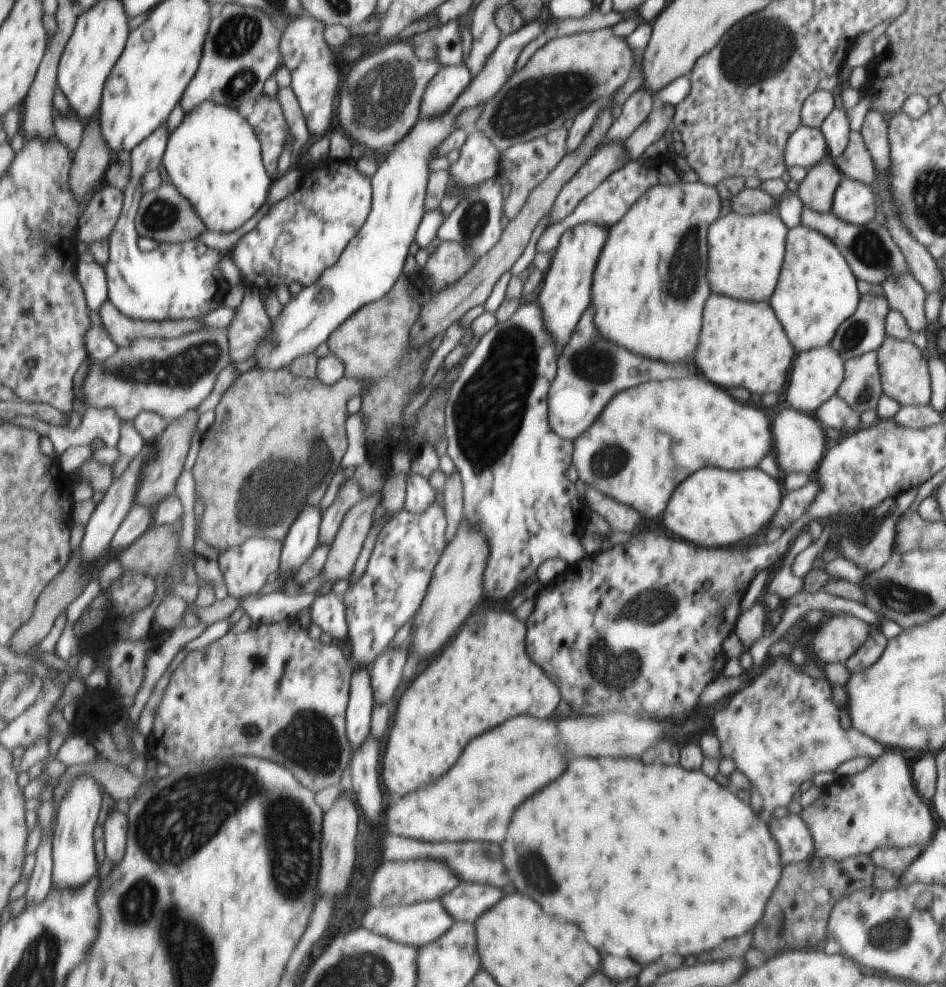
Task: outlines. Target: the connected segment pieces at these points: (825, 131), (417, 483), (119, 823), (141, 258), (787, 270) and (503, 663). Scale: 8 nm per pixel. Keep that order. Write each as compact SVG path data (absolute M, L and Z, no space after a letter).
M833 107L819 128L825 139L827 156L834 160L845 148L850 133L844 109Z
M409 471L404 478L404 503L406 511L420 513L435 503L434 488L425 477Z
M112 810L107 814L103 826L104 844L106 856L115 866L123 857L126 851L129 834L129 817L119 810Z
M165 123L130 153L132 180L125 190L122 215L108 240L110 259L105 268L107 298L123 314L146 321L201 319L220 306L217 294L220 277L218 268L225 253L207 246L201 240L183 244L161 243L152 251L139 248L140 234L136 227L136 216L145 194L142 178L148 170L159 168L159 164L163 164L169 137Z
M803 225L788 230L779 280L767 304L773 304L772 311L781 316L797 352L829 344L839 324L855 312L859 292L851 271L837 245L819 231Z
M483 605L473 611L460 628L461 636L457 636L457 640L453 640L453 644L449 644L441 656L437 654L437 660L431 660L417 674L417 678L407 684L396 703L383 756L383 786L389 788L393 796L408 795L408 792L416 791L419 786L431 783L431 780L435 782L435 778L451 768L465 742L489 730L489 726L497 726L505 718L517 714L547 718L561 700L556 683L525 654L525 626L511 612Z

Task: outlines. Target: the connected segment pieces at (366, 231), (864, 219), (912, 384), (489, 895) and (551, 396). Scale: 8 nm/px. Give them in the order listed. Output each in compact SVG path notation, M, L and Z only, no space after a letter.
M537 19L524 23L514 33L501 38L491 58L484 64L483 71L472 77L471 82L456 102L444 115L420 118L416 126L408 132L395 147L385 151L380 167L372 176L372 214L360 230L360 234L348 244L337 264L325 271L323 276L310 287L302 287L299 294L290 300L274 323L269 338L256 352L254 368L282 369L304 355L311 354L327 343L327 339L347 319L351 319L366 304L383 298L392 290L393 282L400 278L403 260L409 244L413 242L417 224L423 212L423 196L429 168L427 162L437 156L436 150L445 139L457 129L456 118L461 111L472 109L487 102L503 86L516 66L516 58L521 49L538 37L545 28L545 20Z
M843 176L833 193L830 213L849 224L867 224L875 214L873 193L862 182Z
M887 335L876 350L876 356L879 361L880 383L883 385L883 394L886 397L895 400L900 407L929 404L927 364L911 340L897 340Z
M459 881L447 894L439 900L456 922L472 923L478 916L491 908L501 897L501 889L479 883Z
M590 302L571 338L558 350L556 378L548 391L548 424L557 436L568 441L579 438L591 427L617 393L649 381L682 379L698 374L693 363L668 363L645 358L607 340L595 328L595 312Z

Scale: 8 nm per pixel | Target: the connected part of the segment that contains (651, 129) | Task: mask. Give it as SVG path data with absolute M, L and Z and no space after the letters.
M656 104L645 120L624 140L624 149L628 154L628 162L641 158L644 148L663 138L665 130L671 127L674 106Z

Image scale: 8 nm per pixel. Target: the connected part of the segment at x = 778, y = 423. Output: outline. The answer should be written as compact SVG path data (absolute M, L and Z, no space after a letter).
M785 407L785 410L777 411L773 417L773 432L775 440L774 461L779 470L780 477L789 472L801 472L808 476L816 472L820 460L829 444L821 428L821 424L813 416Z

